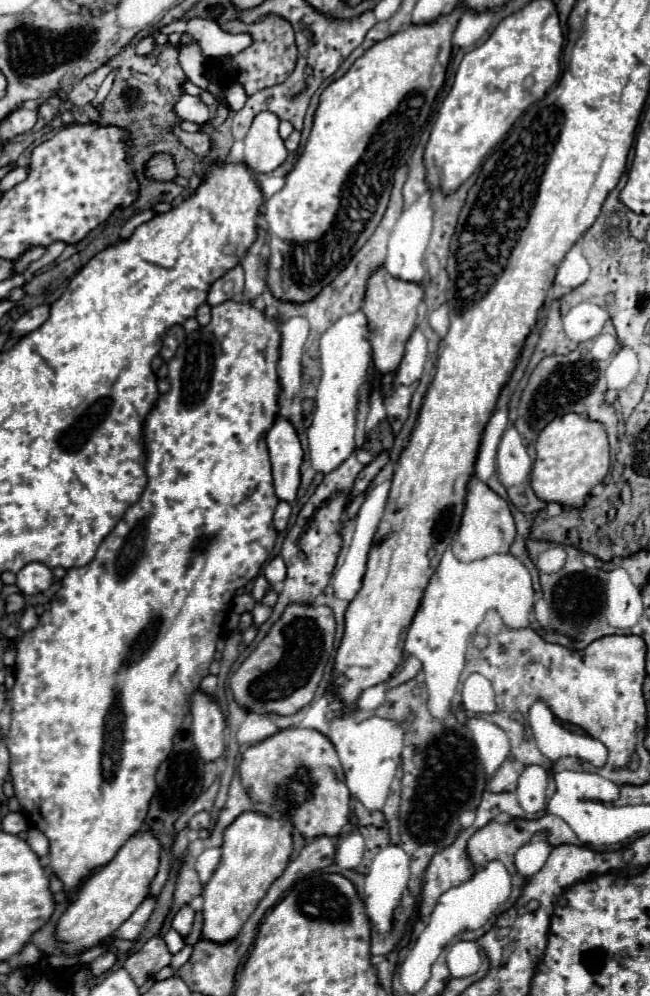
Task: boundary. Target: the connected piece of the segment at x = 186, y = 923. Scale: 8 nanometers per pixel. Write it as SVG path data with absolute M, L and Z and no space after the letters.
M183 907L177 911L177 915L173 917L173 929L177 929L183 937L187 937L187 933L191 931L191 925L193 925L193 917L195 913L191 911L191 907Z

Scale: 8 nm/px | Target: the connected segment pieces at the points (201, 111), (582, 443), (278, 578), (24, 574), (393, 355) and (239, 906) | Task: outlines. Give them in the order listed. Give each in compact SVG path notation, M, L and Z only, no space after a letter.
M181 95L179 101L173 105L173 113L183 121L193 121L197 125L205 125L211 119L207 105L193 95Z
M567 413L555 417L537 437L537 459L531 471L531 487L543 501L581 507L589 497L591 487L599 485L609 471L609 443L603 423L585 415Z
M281 557L271 559L269 565L265 567L263 575L267 577L267 581L269 581L271 585L277 585L277 587L279 587L279 585L285 581L285 577L287 577L287 565L285 565L285 561L283 561Z
M29 563L25 565L19 573L17 573L17 587L23 595L37 595L43 593L45 589L49 589L53 581L53 573L47 565L43 563Z
M377 267L373 275L367 279L367 293L363 303L363 313L369 319L369 341L373 347L373 363L379 373L395 371L403 359L405 343L415 329L417 323L417 307L425 295L421 283L403 281L385 271L385 267Z
M253 811L239 815L239 819L235 819L235 823L227 827L221 845L221 861L203 889L203 939L223 945L239 937L241 927L245 925L249 915L257 909L259 901L265 897L273 881L285 871L289 863L293 851L291 831L293 829L289 817L273 819Z

